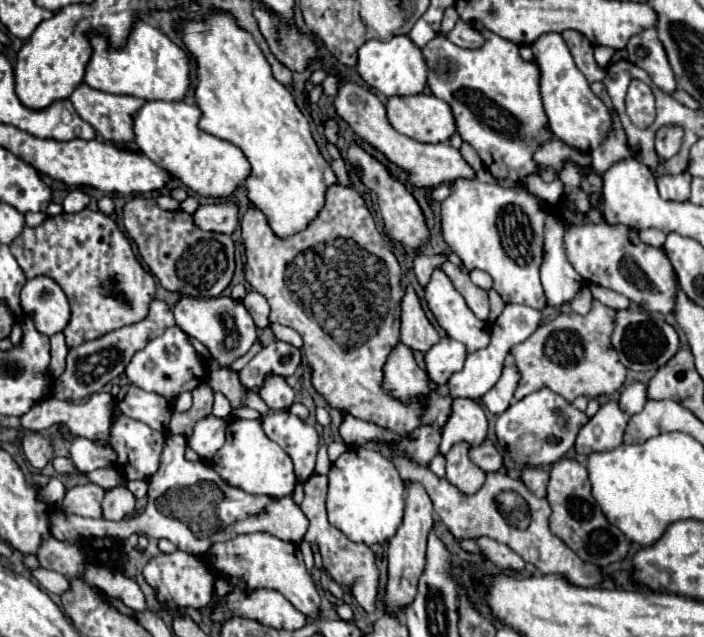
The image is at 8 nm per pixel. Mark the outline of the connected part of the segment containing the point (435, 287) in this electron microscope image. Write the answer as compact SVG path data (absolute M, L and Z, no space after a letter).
M435 269L433 275L431 275L431 281L429 285L425 287L425 301L431 309L431 313L435 315L437 323L441 325L441 329L445 329L445 333L451 337L451 339L457 339L461 341L467 351L477 351L477 349L483 349L487 347L489 343L489 335L491 335L491 325L487 321L481 321L473 315L473 311L467 307L463 295L453 287L453 283L449 281L449 277L441 271L441 269Z

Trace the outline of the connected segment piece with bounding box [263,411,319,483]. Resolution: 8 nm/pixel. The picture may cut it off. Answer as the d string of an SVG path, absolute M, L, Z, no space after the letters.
M273 411L263 417L265 435L275 441L293 461L295 475L305 483L315 469L319 433L289 411Z

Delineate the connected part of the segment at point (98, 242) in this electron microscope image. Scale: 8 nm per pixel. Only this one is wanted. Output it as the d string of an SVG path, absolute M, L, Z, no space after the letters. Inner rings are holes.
M83 209L75 215L61 213L47 217L39 227L25 227L11 243L11 253L27 279L47 275L65 291L71 305L71 319L63 335L69 347L143 321L155 297L153 277L141 267L115 221L101 211ZM115 293L121 293L121 299Z

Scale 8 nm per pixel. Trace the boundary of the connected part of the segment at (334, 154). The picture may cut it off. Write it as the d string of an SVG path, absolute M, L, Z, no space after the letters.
M327 145L327 151L329 151L329 155L331 155L331 159L333 159L333 163L335 163L335 169L333 169L333 173L337 175L337 183L339 185L343 185L343 187L351 187L351 179L349 179L349 169L347 169L347 163L341 159L341 155L339 155L339 149L335 147L335 145Z

